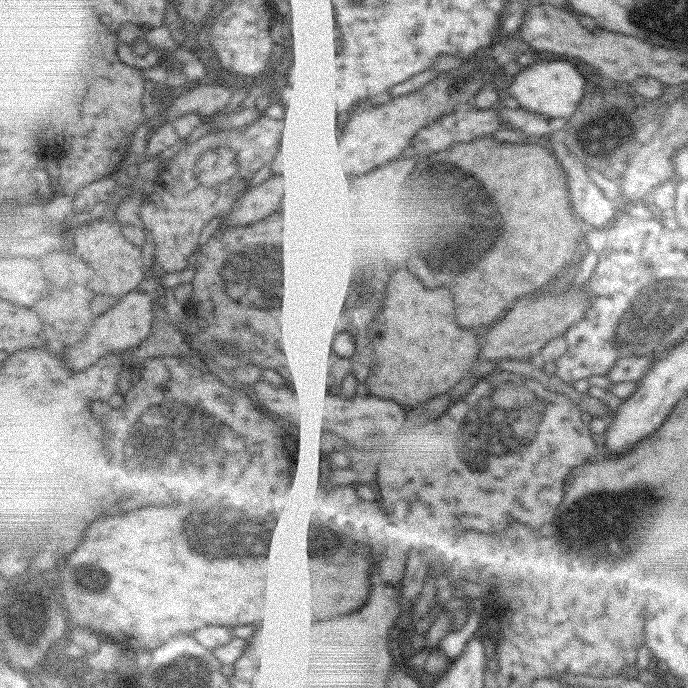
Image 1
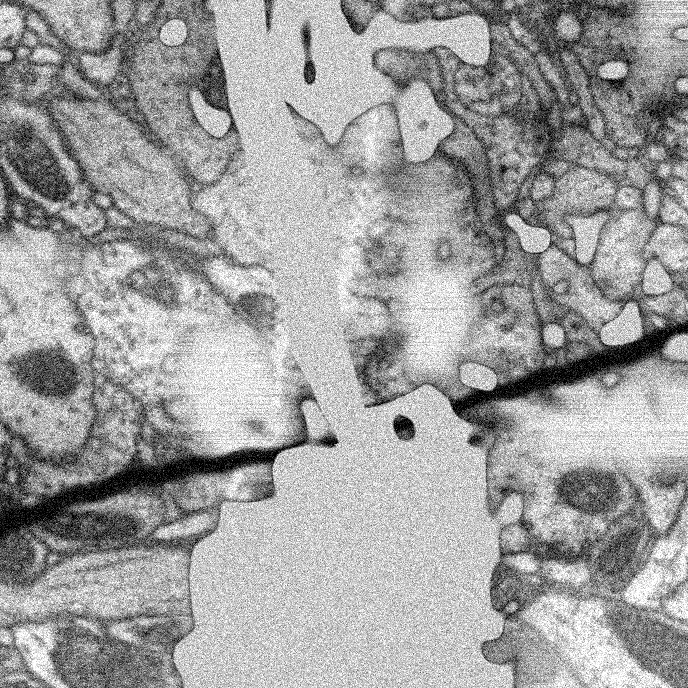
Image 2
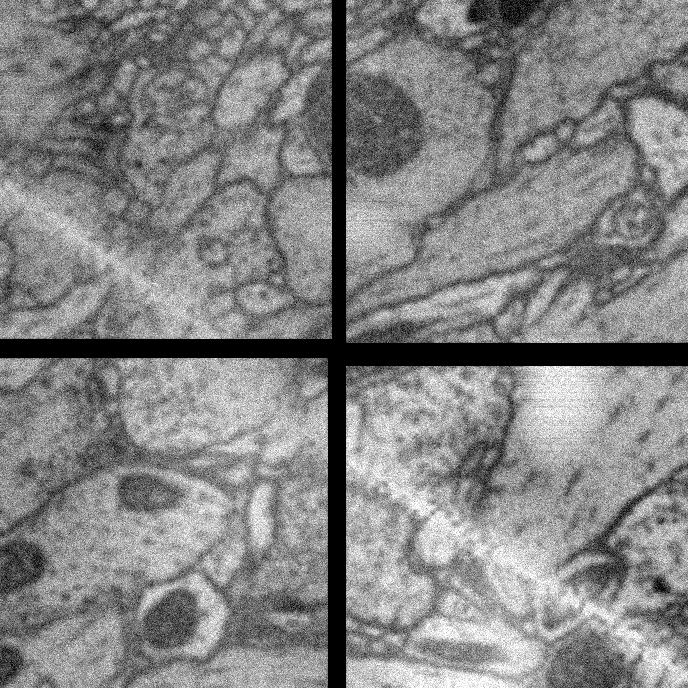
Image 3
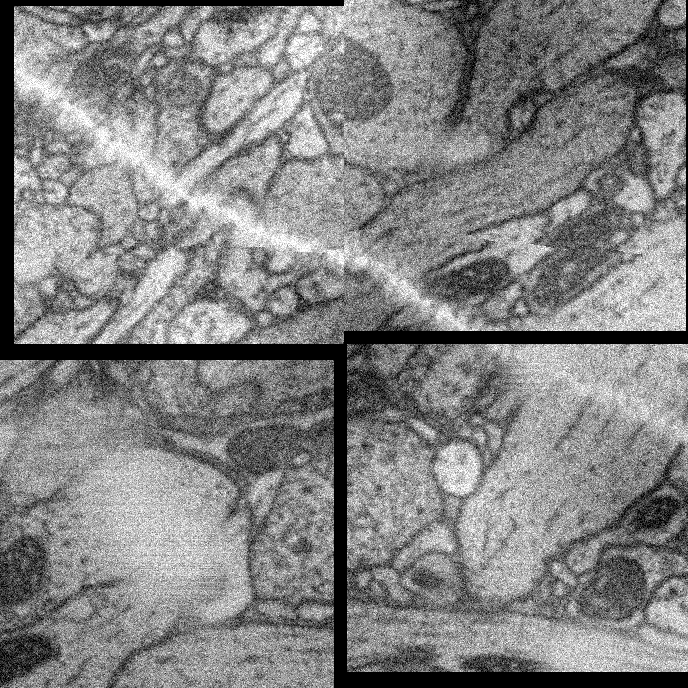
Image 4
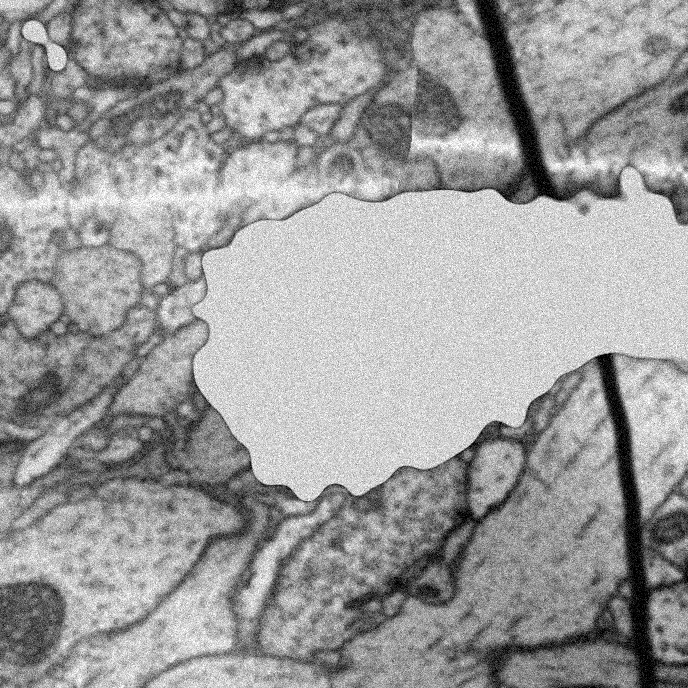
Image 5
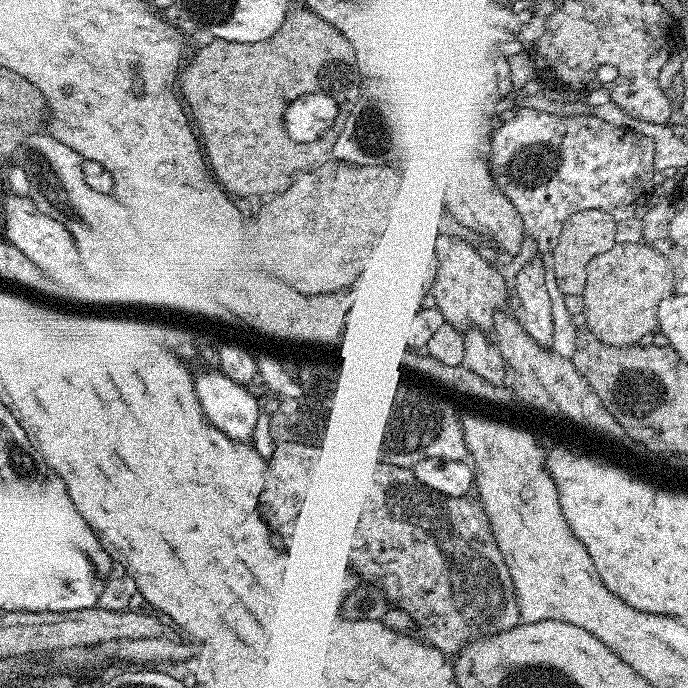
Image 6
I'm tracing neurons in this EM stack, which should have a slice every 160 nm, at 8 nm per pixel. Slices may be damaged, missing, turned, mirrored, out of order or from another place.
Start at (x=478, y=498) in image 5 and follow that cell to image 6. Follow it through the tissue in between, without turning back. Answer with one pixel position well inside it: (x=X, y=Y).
(x=230, y=408)

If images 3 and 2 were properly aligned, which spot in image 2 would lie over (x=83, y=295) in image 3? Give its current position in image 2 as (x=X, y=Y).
(x=580, y=287)

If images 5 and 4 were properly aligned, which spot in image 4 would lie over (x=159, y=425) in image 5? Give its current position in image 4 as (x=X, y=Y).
(x=126, y=391)

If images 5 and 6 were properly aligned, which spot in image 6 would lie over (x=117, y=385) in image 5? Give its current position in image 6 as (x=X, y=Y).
(x=611, y=410)

